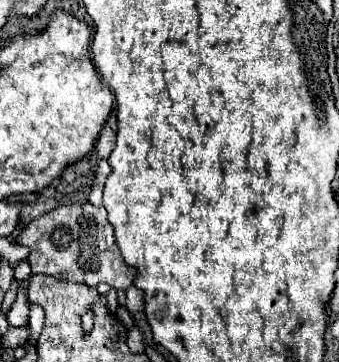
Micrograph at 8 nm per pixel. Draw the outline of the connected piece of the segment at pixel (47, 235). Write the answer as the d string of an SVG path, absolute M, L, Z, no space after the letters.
M60 205L58 209L32 219L16 237L16 243L30 249L28 263L32 273L44 273L60 281L84 283L88 287L106 283L114 289L128 289L132 285L132 271L128 271L120 259L114 231L104 209L96 215L94 211L86 211L84 205Z

